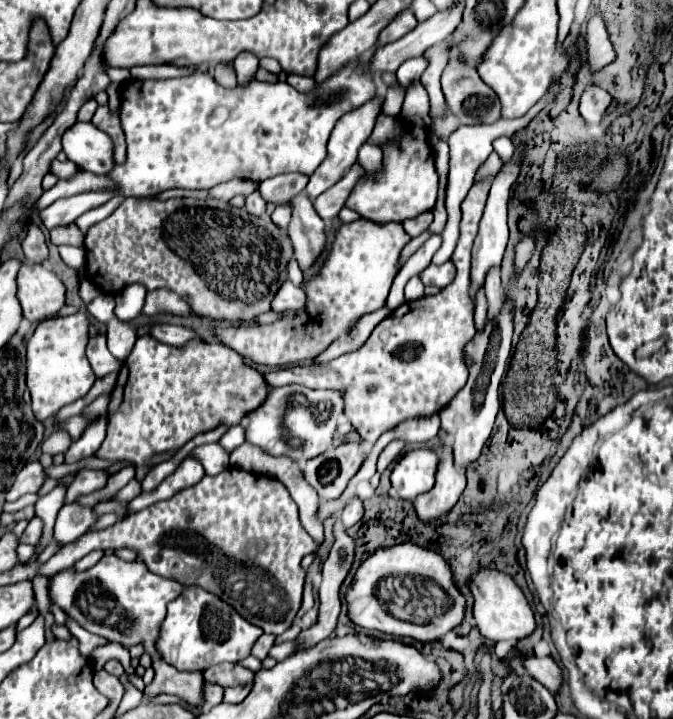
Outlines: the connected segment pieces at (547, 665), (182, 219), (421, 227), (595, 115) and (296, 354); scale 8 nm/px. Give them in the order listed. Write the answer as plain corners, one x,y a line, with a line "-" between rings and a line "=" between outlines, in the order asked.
530,656
526,658
524,662
526,670
544,686
548,688
552,694
558,694
560,688
562,688
562,668
552,660
552,656
544,656
544,658
536,658
536,656
=
124,200
114,214
94,224
86,232
86,280
92,280
104,294
116,294
130,284
142,284
148,292
168,288
176,292
192,310
192,314
208,320
226,320
230,324
254,322
256,316
268,312
280,286
288,280
288,262
294,258
290,236
270,218
248,214
224,200
=
422,212
422,214
414,216
412,220
410,220
410,218
404,220
402,226
404,226
404,230
406,230
412,238
416,238
418,234
422,234
422,232
428,228
430,222
432,222
432,212
=
590,86
584,92
582,100
580,100
580,114
584,116
586,122
600,124
604,114
606,114
606,110
610,108
610,104
612,104
612,98
610,98
610,94
606,90
=
356,220
344,224
336,234
324,268
304,286
308,296
304,310
284,312
284,318
274,324
244,324
236,328
218,328
216,332
228,348
236,350
240,356
248,356
254,364
282,368
316,358
336,338
344,336
354,320
366,312
378,310
386,302
392,280
398,274
396,262
406,242
410,242
410,236
398,222
378,226
370,220

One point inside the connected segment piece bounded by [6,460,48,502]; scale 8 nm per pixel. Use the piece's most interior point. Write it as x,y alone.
32,477

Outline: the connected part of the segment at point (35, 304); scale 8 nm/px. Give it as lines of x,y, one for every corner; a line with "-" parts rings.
24,264
18,274
18,300
24,318
40,322
66,306
66,288
46,266

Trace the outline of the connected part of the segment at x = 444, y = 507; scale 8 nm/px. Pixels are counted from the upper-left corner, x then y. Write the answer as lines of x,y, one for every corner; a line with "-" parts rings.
444,446
444,452
446,452
446,460
440,462
436,474
436,486
414,500
414,510
422,522
432,522
448,514
456,506
466,486
466,476
462,470
456,470
450,448

